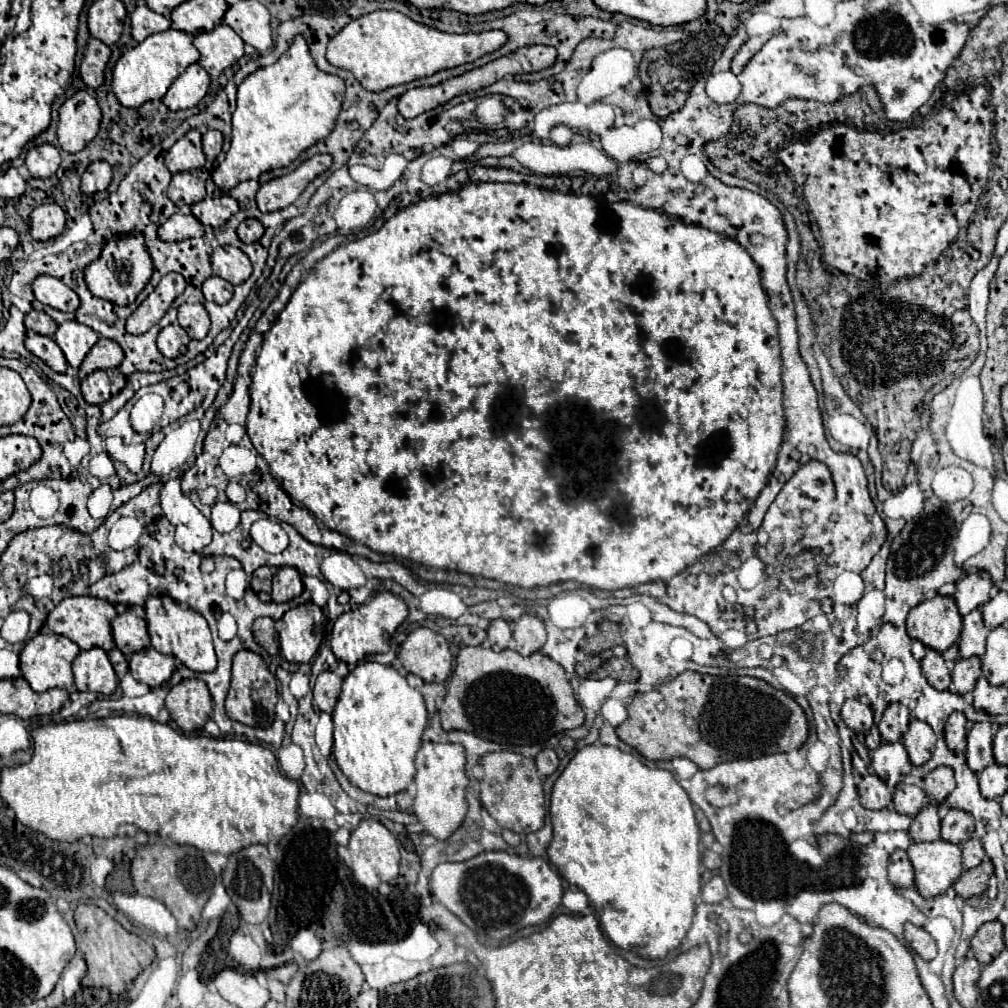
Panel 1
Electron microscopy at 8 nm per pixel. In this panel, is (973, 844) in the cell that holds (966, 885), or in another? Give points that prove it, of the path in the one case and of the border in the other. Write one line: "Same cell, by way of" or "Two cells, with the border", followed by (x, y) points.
Two cells, with the border (964, 870), (970, 870), (971, 868), (979, 867), (979, 864), (982, 864), (983, 860), (986, 857)

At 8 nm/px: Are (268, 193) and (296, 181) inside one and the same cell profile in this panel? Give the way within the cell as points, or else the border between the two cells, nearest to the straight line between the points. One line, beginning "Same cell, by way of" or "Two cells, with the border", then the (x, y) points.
Same cell, by way of (282, 185)

